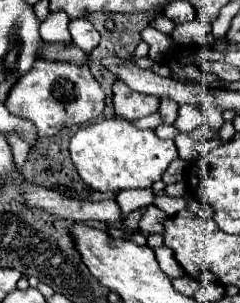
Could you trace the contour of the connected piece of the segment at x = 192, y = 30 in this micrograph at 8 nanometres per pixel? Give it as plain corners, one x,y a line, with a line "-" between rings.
190,21
176,25
172,32
172,39
181,46
190,46
195,44
199,47
211,46
214,43
214,37
211,35
210,26
199,23
197,21

